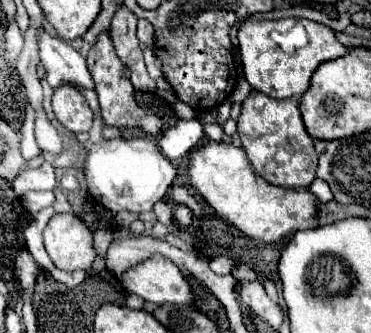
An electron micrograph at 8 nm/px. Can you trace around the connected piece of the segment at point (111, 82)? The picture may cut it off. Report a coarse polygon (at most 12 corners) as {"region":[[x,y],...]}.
{"region":[[108,31],[88,53],[106,125],[160,137],[164,121],[136,103]]}

